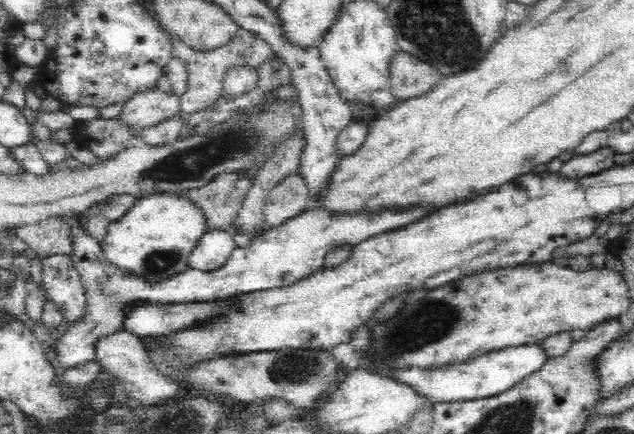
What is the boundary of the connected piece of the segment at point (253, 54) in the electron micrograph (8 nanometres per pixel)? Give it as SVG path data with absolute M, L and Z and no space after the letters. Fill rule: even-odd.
M239 27L234 38L228 44L214 48L214 50L202 52L192 50L173 35L171 36L171 43L173 58L177 58L182 62L187 72L186 90L181 94L181 110L184 114L188 114L188 116L205 110L218 102L218 98L221 98L223 76L229 68L236 65L255 68L261 65L269 57L271 52L271 47L266 41L256 39L253 32L242 27Z

